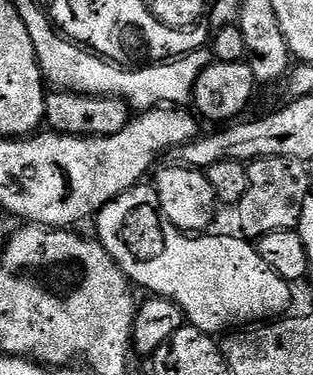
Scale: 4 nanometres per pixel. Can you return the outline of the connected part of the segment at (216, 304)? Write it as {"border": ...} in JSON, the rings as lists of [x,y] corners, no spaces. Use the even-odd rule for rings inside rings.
{"border":[[[152,184],[128,189],[104,205],[95,215],[96,221],[96,240],[130,282],[138,290],[146,289],[146,294],[174,301],[184,311],[186,322],[199,331],[221,335],[238,327],[281,319],[290,312],[290,282],[263,263],[263,255],[259,255],[252,240],[241,235],[209,237],[182,233],[162,215],[159,195]]]}

